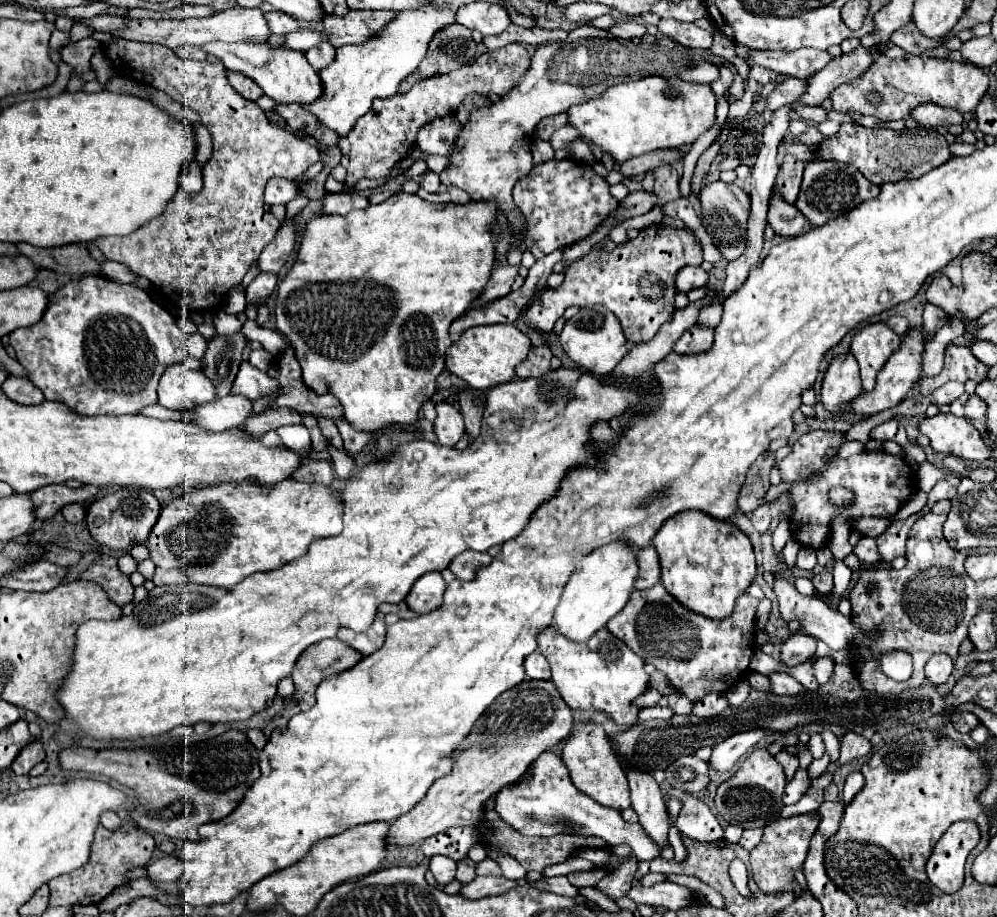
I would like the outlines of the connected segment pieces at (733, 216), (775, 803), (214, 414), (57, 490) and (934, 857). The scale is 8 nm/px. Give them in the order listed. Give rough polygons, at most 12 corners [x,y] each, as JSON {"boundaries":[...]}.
{"boundaries":[[[702,187],[702,225],[728,261],[746,249],[750,195]],[[754,749],[716,791],[718,815],[742,829],[780,817],[786,777]],[[228,395],[196,407],[206,431],[240,427],[252,401]],[[46,485],[30,493],[34,517],[48,521],[64,505],[82,503],[100,487]],[[974,821],[954,823],[936,843],[928,879],[946,893],[964,883],[980,841]]]}

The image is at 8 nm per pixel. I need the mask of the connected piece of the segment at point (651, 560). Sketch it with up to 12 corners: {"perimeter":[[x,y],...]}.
{"perimeter":[[640,549],[636,589],[650,589],[660,581],[656,549]]}

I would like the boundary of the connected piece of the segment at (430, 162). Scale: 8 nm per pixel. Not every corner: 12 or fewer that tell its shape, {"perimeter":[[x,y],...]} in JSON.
{"perimeter":[[428,155],[428,169],[440,175],[450,167],[450,161],[440,155]]}

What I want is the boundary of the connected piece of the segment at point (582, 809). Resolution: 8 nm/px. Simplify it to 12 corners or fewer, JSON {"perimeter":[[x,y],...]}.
{"perimeter":[[546,751],[524,781],[496,795],[522,835],[560,833],[628,843],[638,861],[660,857],[638,823],[602,807]]}

